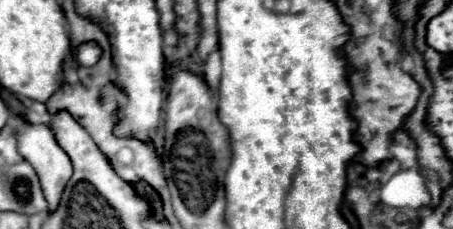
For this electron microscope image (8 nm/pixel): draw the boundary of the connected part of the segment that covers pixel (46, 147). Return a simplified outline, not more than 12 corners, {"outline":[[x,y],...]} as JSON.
{"outline":[[27,120],[17,150],[35,168],[53,212],[73,174],[49,124]]}

